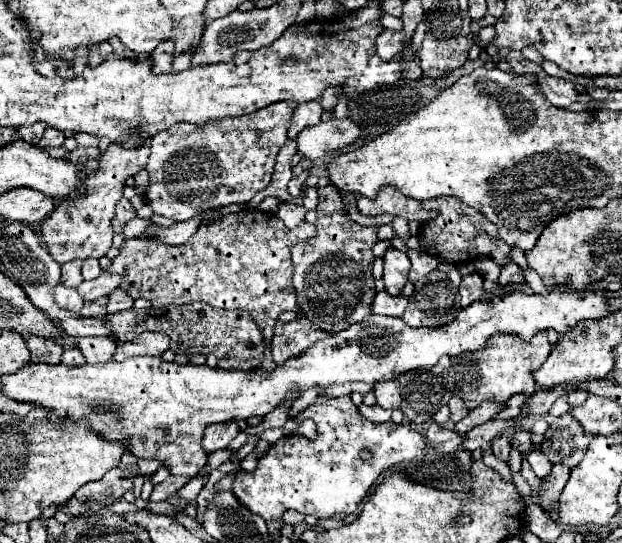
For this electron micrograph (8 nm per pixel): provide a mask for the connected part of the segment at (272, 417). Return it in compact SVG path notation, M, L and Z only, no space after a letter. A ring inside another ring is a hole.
M287 397L287 401L281 405L281 407L277 407L275 411L271 411L269 415L265 415L260 425L252 426L245 430L246 433L254 436L260 435L269 427L283 427L285 425L285 421L289 419L289 415L287 415L287 409L289 409L289 405L291 405L291 399Z

